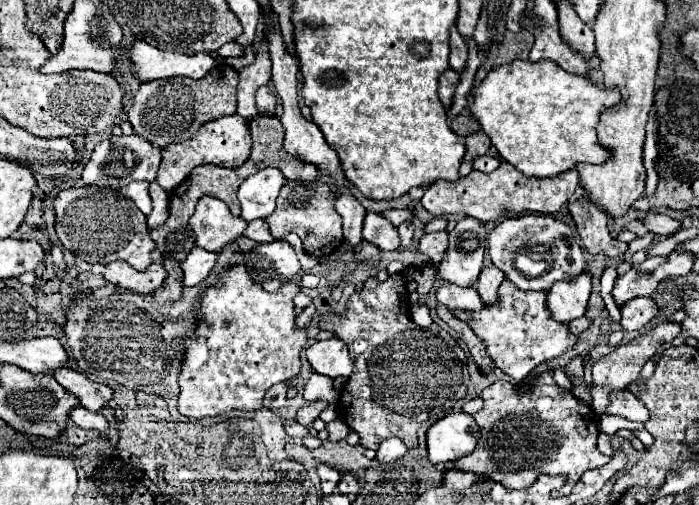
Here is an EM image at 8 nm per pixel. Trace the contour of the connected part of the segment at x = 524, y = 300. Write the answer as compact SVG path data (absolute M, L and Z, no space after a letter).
M510 279L502 281L496 305L486 305L478 313L462 311L456 313L456 317L466 321L472 331L484 339L488 355L494 359L496 367L510 375L516 383L524 383L538 365L560 357L576 343L576 335L568 331L568 325L550 317L546 307L546 291L522 291Z

